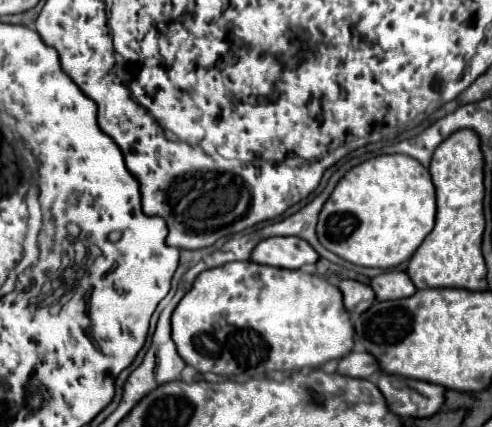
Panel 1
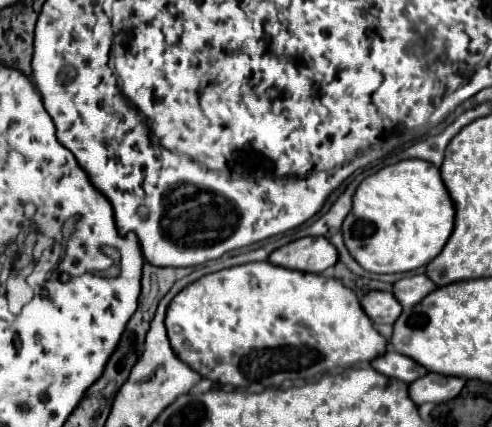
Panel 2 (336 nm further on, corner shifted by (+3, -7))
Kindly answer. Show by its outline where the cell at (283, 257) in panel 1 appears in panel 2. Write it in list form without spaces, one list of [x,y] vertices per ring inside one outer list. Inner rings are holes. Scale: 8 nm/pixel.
[[[299,238],[275,250],[269,260],[277,266],[305,272],[323,272],[339,260],[337,248],[327,238]]]

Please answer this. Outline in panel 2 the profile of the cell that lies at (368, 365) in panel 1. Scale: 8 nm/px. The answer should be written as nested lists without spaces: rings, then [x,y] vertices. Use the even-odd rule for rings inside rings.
[[[385,352],[383,356],[375,358],[371,362],[371,366],[375,370],[379,370],[381,374],[391,376],[391,378],[397,378],[397,380],[403,380],[407,384],[411,384],[417,378],[429,374],[429,370],[425,366],[421,366],[413,358],[403,356],[403,354],[397,354],[397,352]]]

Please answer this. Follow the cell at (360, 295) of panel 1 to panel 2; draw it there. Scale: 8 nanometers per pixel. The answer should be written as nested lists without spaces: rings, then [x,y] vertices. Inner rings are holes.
[[[369,292],[361,306],[373,324],[393,324],[403,312],[403,306],[391,292]]]

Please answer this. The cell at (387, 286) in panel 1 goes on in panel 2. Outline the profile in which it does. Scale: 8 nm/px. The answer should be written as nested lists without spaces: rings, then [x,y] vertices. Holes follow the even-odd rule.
[[[415,274],[415,276],[401,278],[399,282],[395,282],[393,284],[393,294],[397,296],[397,300],[405,308],[411,308],[411,306],[419,304],[421,298],[431,294],[435,288],[437,286],[433,284],[433,280],[429,280],[425,274]]]

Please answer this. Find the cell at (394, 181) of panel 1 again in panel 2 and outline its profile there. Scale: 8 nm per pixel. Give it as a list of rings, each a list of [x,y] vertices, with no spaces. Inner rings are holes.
[[[401,160],[397,164],[385,166],[383,170],[365,178],[355,196],[353,210],[345,218],[343,238],[351,256],[367,270],[375,274],[395,274],[411,272],[429,264],[445,246],[453,232],[455,224],[455,206],[443,184],[441,172],[437,166],[423,160]]]

